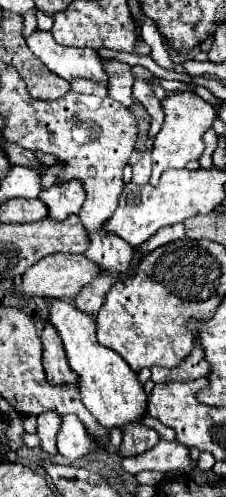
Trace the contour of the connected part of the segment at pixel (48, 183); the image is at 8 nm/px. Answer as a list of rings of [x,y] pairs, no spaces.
[[[56,163],[55,166],[51,166],[51,168],[49,168],[47,170],[47,173],[44,174],[44,176],[42,176],[42,188],[43,189],[47,189],[49,187],[51,187],[53,184],[56,183],[57,180],[57,174],[63,169],[63,164],[61,163]]]

